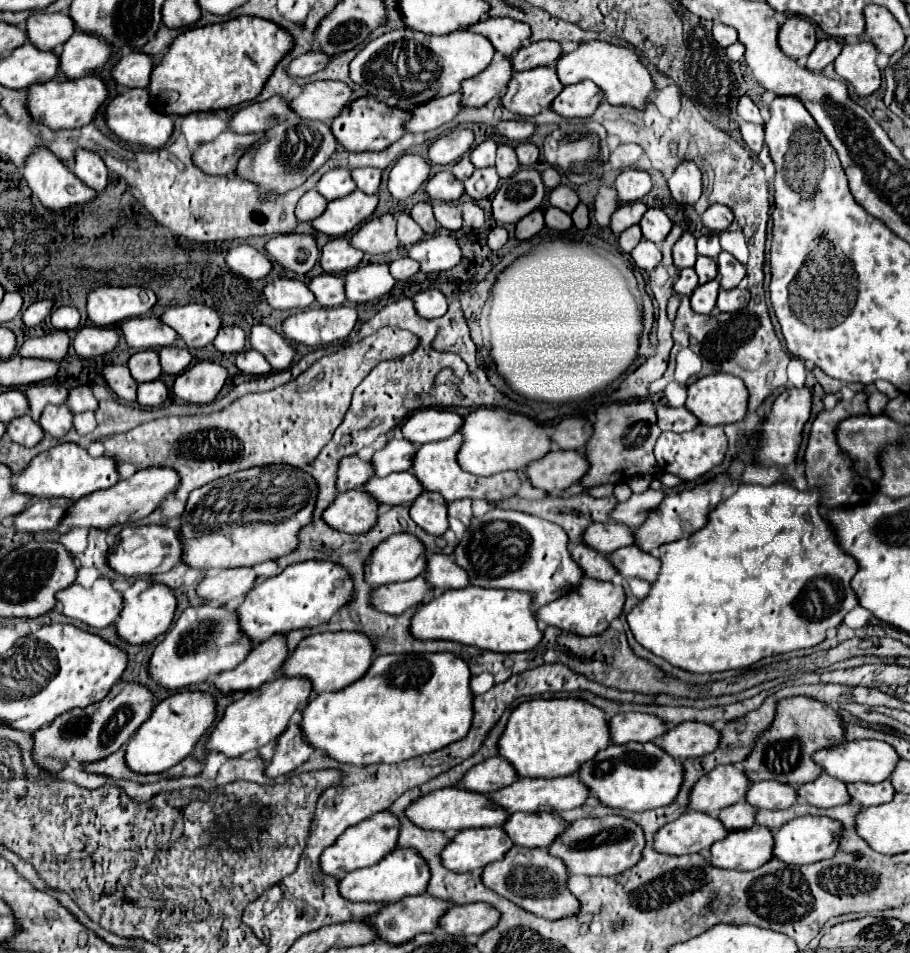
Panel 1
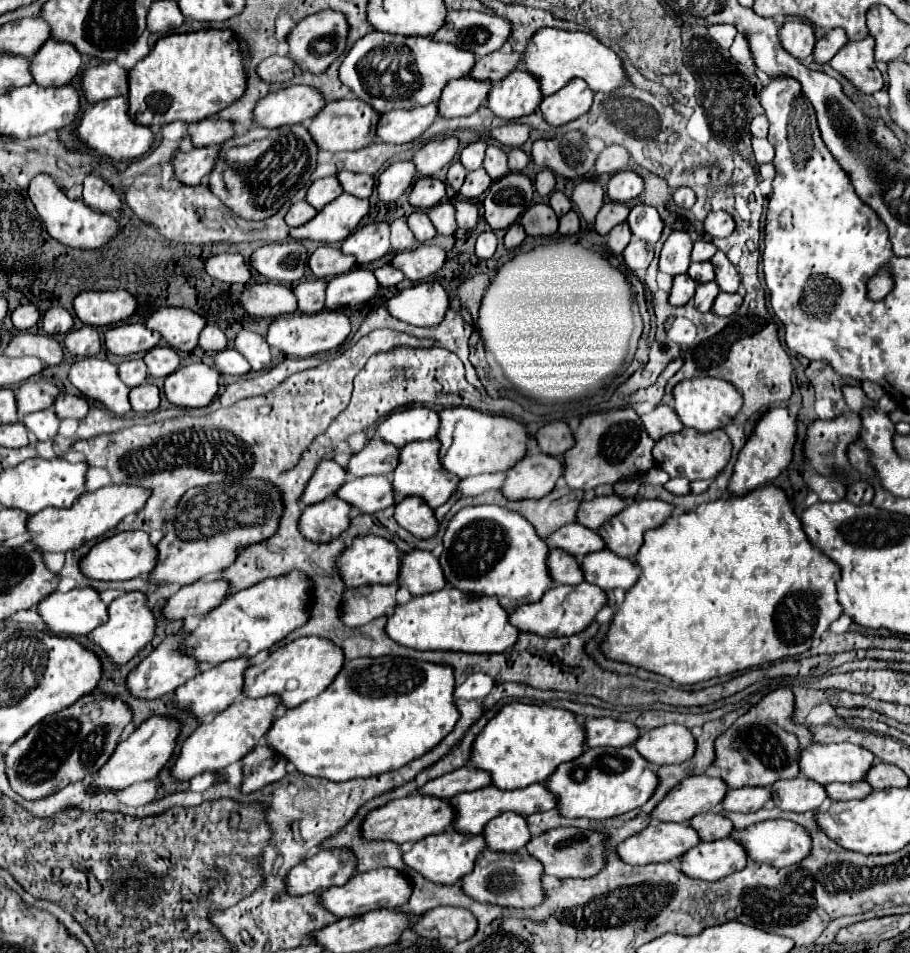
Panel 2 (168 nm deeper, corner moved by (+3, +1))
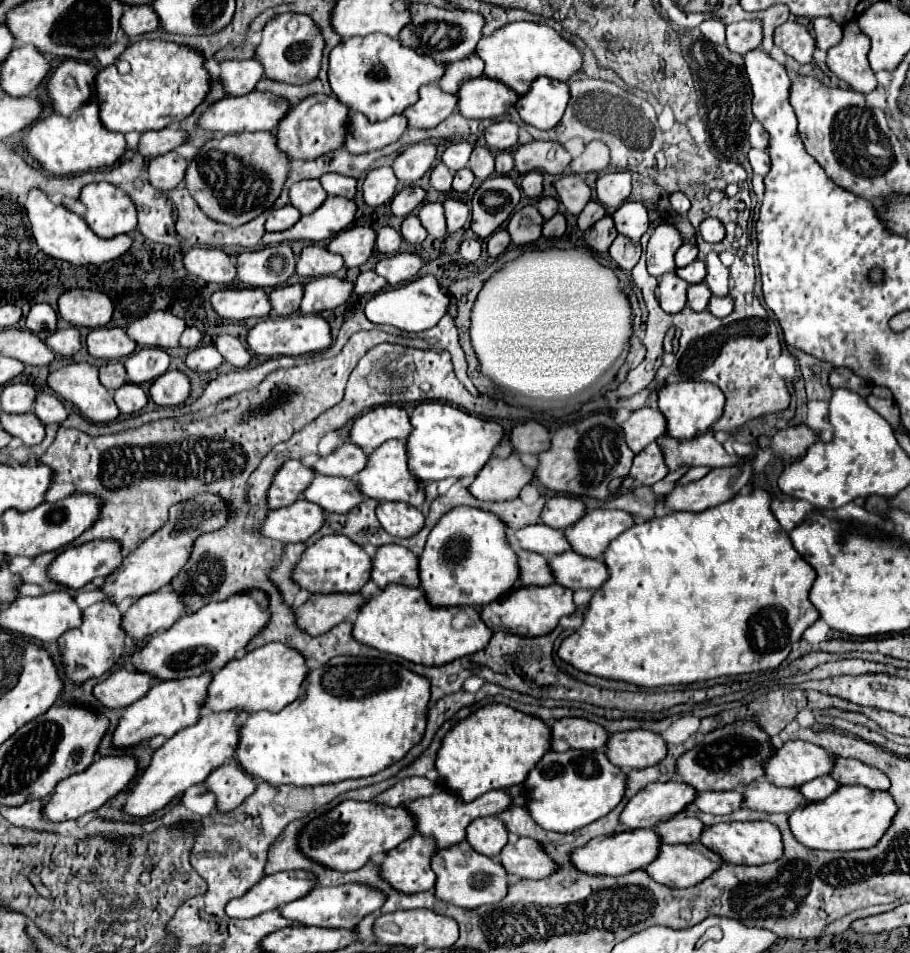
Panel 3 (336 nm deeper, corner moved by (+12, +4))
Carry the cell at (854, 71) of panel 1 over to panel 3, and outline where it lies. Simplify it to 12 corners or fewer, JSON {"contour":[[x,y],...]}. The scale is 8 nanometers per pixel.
{"contour":[[854,20],[828,48],[828,68],[852,90],[868,94],[876,76],[870,38]]}

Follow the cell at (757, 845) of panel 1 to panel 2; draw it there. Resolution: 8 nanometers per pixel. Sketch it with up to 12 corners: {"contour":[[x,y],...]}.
{"contour":[[733,837],[699,843],[681,857],[693,879],[717,881],[747,865]]}

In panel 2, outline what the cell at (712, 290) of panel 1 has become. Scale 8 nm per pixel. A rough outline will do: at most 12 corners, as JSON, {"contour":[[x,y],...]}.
{"contour":[[715,281],[697,285],[695,309],[709,311],[719,287]]}

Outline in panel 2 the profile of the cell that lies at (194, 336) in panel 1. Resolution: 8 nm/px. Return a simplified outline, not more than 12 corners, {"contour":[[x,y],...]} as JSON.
{"contour":[[161,307],[145,325],[177,351],[193,351],[207,319]]}

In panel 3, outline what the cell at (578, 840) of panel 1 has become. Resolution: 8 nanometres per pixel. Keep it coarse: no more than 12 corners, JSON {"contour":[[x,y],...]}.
{"contour":[[516,838],[500,852],[510,876],[540,880],[556,868],[532,838]]}

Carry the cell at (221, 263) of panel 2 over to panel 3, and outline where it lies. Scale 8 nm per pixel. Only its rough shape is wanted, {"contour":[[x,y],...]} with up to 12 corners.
{"contour":[[190,248],[182,262],[206,282],[230,284],[234,260],[220,248]]}

